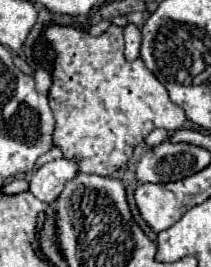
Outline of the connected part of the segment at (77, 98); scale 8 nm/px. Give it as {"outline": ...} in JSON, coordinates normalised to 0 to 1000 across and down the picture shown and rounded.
{"outline":[[[526,90],[517,112],[498,112],[479,135],[450,142],[450,135],[431,135],[422,120],[403,120],[403,112],[355,112],[355,105],[336,105],[336,97],[232,97],[232,105],[213,112],[213,142],[242,157],[251,187],[270,195],[261,255],[251,255],[251,315],[242,315],[242,330],[232,330],[232,390],[242,390],[242,412],[251,412],[261,449],[270,449],[261,494],[251,494],[251,532],[261,532],[270,547],[289,547],[308,592],[365,592],[365,599],[374,599],[384,644],[403,644],[403,652],[469,652],[469,659],[526,659],[526,652],[555,644],[573,622],[592,622],[592,607],[621,592],[630,554],[640,554],[659,532],[678,532],[687,509],[697,509],[716,487],[735,487],[735,479],[782,479],[782,487],[801,487],[801,494],[820,494],[820,487],[877,472],[877,457],[886,457],[877,419],[867,419],[839,390],[820,390],[820,382],[801,375],[791,330],[687,255],[687,240],[668,232],[668,217],[649,217],[640,232],[602,232],[602,225],[592,225],[592,210],[583,210],[583,105]]]}

